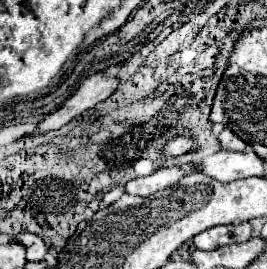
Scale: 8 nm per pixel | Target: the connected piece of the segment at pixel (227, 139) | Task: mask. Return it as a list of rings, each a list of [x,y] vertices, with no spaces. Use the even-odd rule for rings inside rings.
[[[224,129],[224,131],[218,135],[218,139],[220,139],[220,145],[226,147],[226,149],[242,151],[242,149],[246,147],[246,143],[244,143],[244,141],[234,133],[234,131],[230,131],[230,129]]]

